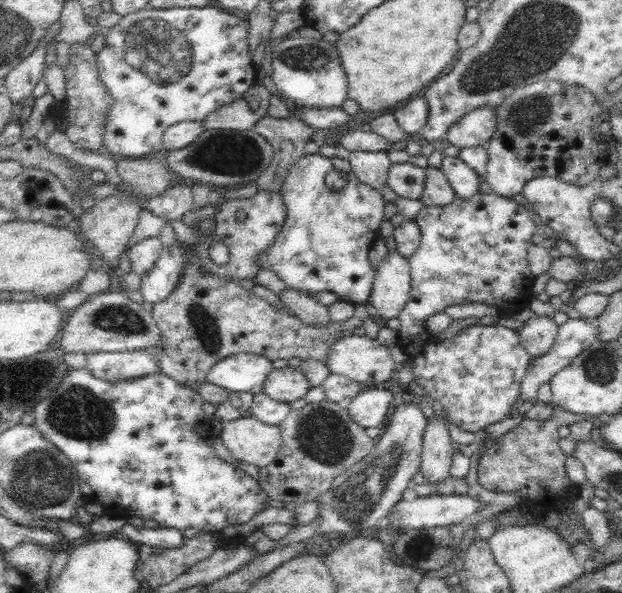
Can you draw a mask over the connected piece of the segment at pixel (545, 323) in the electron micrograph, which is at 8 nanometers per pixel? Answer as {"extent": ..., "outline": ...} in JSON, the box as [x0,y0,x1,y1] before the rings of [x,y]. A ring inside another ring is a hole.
{"extent":[518,315,558,358],"outline":[[[535,315],[524,321],[518,335],[521,345],[533,358],[545,354],[553,346],[557,332],[558,325],[553,317]]]}

